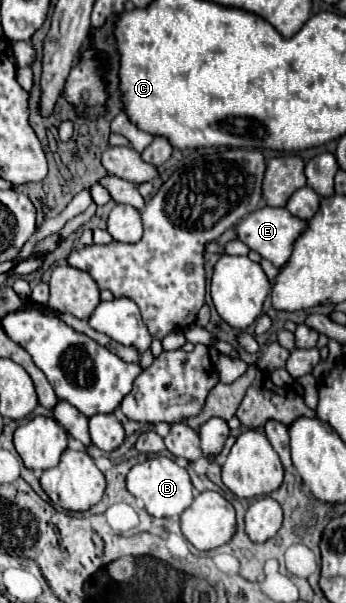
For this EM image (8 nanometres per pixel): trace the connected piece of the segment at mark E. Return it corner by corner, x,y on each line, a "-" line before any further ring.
264,206
256,212
250,212
250,216
242,218
236,224
236,238
240,242
244,242
250,250
258,252
262,258
270,260
276,268
282,268
286,264
286,260
290,258
292,252
292,244
294,240
306,230
306,222
298,220
296,216
290,216
290,212
286,212
286,208
272,208
272,206

